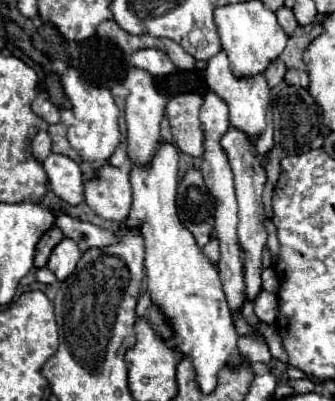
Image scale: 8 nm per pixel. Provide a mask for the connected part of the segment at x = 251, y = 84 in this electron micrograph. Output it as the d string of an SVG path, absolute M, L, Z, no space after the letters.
M220 51L216 57L212 57L206 63L204 77L206 77L206 83L208 83L210 91L214 91L220 99L224 99L228 103L228 109L230 109L230 127L244 131L250 139L258 137L266 129L266 113L268 113L268 105L270 105L270 87L268 87L264 75L244 77L244 79L234 77L232 71L230 71L230 67L228 67L226 53Z

